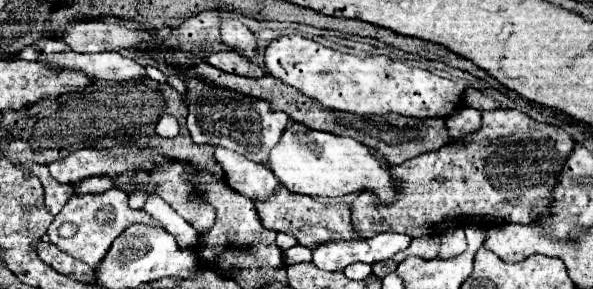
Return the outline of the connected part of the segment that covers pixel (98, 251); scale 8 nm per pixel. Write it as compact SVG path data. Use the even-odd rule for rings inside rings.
M110 189L110 191L104 191L104 193L90 193L90 195L84 195L84 197L86 197L86 203L80 205L80 195L76 195L76 193L72 195L72 199L64 205L64 209L54 217L52 225L48 227L48 237L60 251L72 255L74 259L84 261L90 267L96 267L102 261L102 257L106 255L106 251L112 245L112 241L124 230L128 229L130 225L135 223L152 226L161 225L146 211L130 209L128 207L128 195L122 189ZM76 197L78 197L78 201L76 201ZM88 201L92 201L92 203L88 203ZM64 221L70 221L70 223L74 223L78 227L78 233L72 239L62 239L58 235L58 227Z

